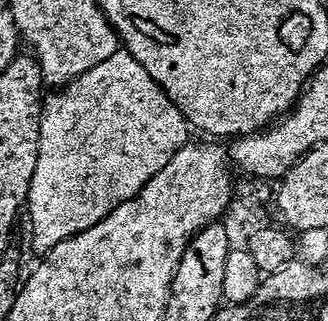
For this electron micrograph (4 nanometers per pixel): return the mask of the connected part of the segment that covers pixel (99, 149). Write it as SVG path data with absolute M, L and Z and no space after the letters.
M117 48L114 56L110 56L110 60L102 60L102 64L94 64L94 68L90 68L68 83L67 86L57 89L52 99L49 97L42 106L42 117L40 120L40 151L38 152L38 164L36 171L32 177L32 189L28 191L28 202L30 203L30 217L32 219L32 237L34 246L43 252L51 252L55 250L58 243L67 238L72 238L78 232L82 232L86 228L90 228L94 224L98 224L107 214L114 208L118 208L126 200L130 200L137 194L144 185L158 172L162 172L162 168L166 168L166 164L170 161L179 150L189 141L188 130L190 131L190 123L184 117L184 113L176 107L176 105L168 99L168 94L154 80L154 76L150 76L150 72L146 70L123 48Z

